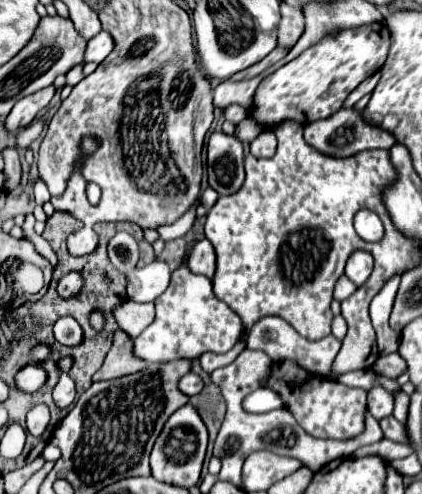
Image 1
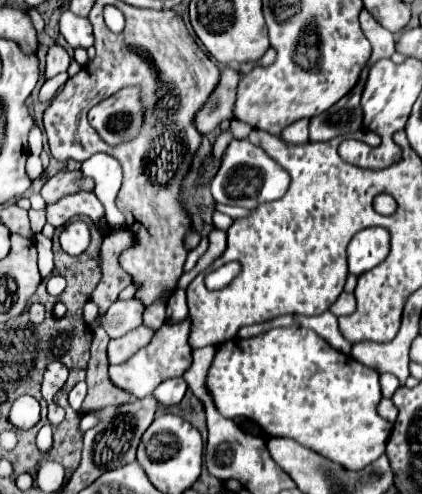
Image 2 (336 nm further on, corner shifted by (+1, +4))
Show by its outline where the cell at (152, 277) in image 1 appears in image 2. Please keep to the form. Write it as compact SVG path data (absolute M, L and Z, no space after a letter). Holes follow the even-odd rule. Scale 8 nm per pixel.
M134 297L128 301L114 301L100 323L106 329L106 333L114 339L140 327L142 313L144 313L144 305Z

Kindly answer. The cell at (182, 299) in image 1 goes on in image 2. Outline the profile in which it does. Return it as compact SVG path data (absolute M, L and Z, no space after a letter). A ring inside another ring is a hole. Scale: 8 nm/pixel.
M186 319L182 323L176 323L176 325L162 325L154 333L152 341L136 353L136 357L130 357L130 361L126 361L122 365L110 365L110 369L108 369L110 381L118 389L124 389L124 391L132 393L132 397L136 397L136 399L152 395L152 391L162 381L172 379L172 377L182 377L184 371L190 367L192 349L188 345L188 335L190 335L190 319Z

